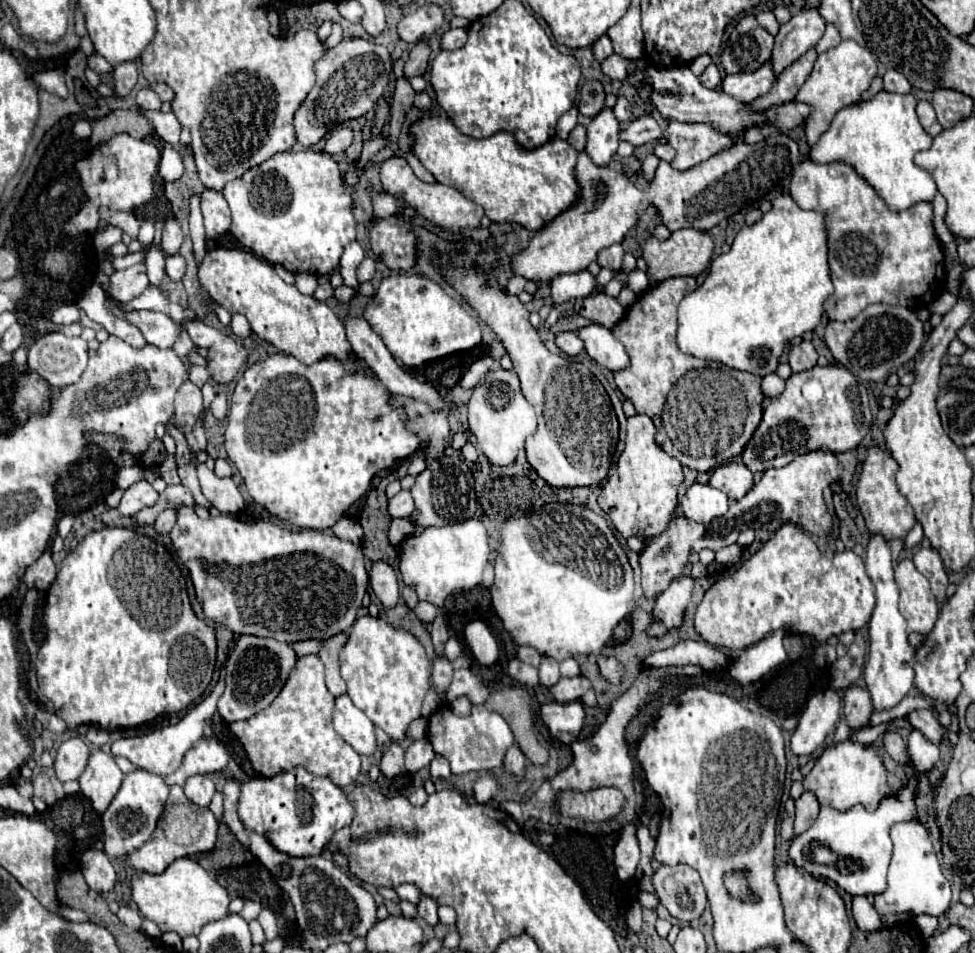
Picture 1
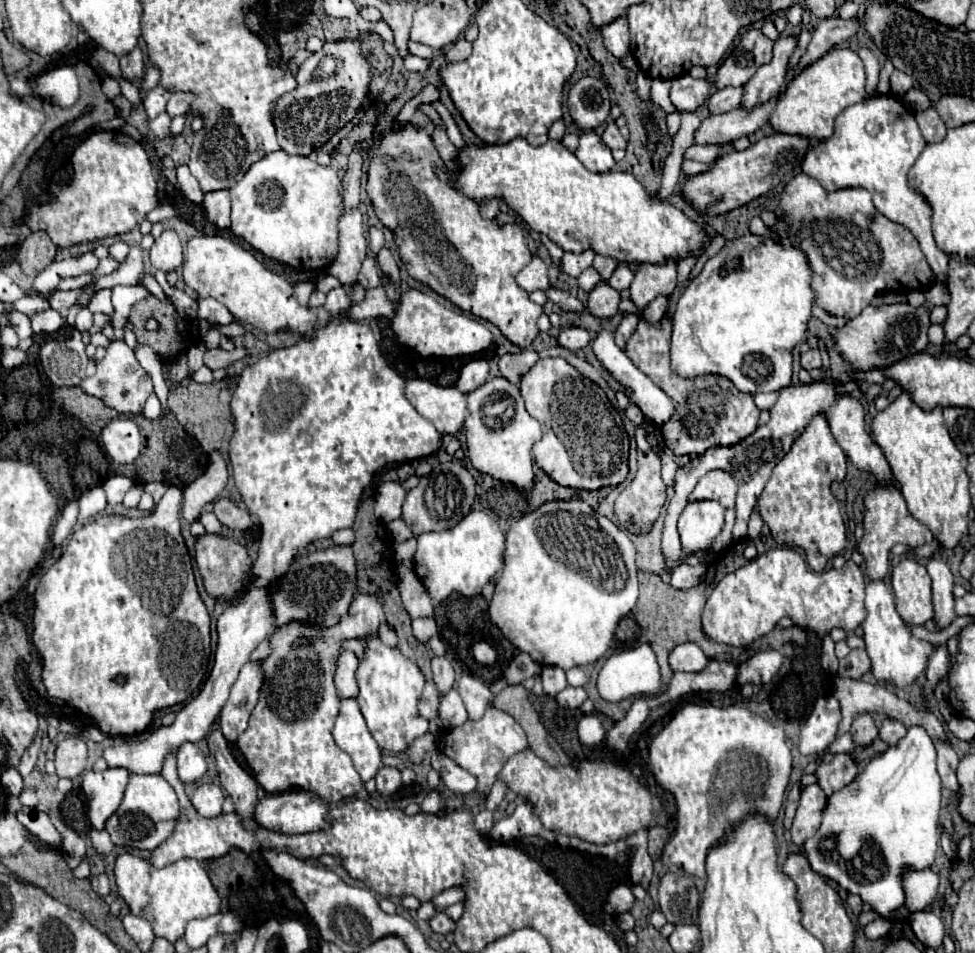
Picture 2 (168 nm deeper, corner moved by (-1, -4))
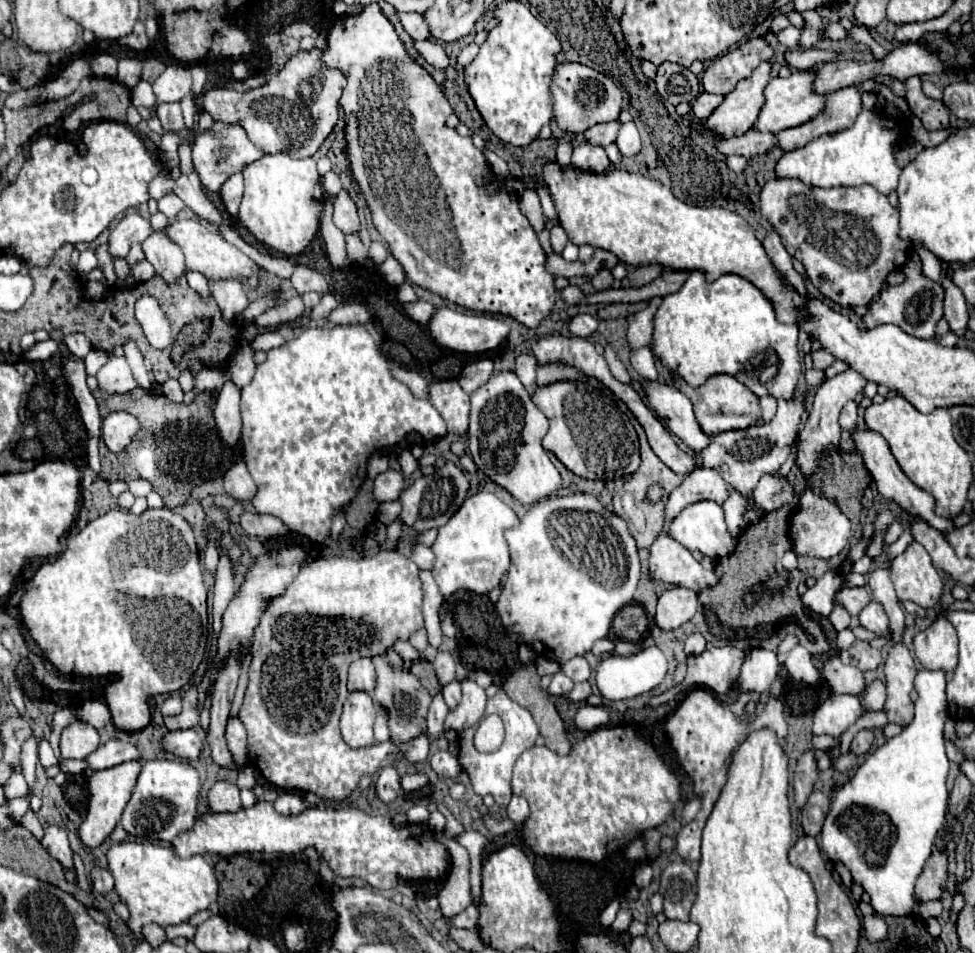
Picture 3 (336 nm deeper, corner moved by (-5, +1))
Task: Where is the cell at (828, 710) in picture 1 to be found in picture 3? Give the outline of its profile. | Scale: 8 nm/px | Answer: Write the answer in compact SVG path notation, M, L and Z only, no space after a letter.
M834 694L826 702L818 706L814 712L814 726L812 734L830 734L830 736L842 736L848 726L852 726L862 714L862 704L858 696L850 694Z

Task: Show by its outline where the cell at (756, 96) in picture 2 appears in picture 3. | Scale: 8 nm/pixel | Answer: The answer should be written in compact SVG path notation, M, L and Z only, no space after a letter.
M762 62L752 76L738 82L738 86L726 94L724 102L706 118L706 126L718 132L720 138L742 136L754 128L758 114L764 106L764 90L772 80L772 64Z

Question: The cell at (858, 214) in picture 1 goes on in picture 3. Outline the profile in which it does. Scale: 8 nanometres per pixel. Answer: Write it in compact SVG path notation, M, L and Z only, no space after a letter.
M776 178L760 192L762 216L780 232L790 256L798 258L820 294L840 306L868 306L886 276L904 268L912 242L900 238L900 216L874 186L816 188L802 180Z

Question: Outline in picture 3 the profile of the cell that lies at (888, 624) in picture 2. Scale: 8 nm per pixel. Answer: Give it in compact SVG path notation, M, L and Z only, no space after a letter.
M872 600L872 602L860 612L860 624L862 624L866 630L870 630L870 632L874 632L874 634L878 634L878 636L884 636L884 634L888 634L890 620L888 620L882 604L876 602L876 600Z

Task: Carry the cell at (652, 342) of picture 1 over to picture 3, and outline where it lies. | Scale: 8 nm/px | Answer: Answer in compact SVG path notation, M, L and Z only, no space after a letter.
M674 374L674 386L692 400L696 420L698 420L702 432L708 436L716 436L720 432L728 432L728 430L746 430L762 418L758 396L752 390L748 390L742 382L738 382L734 376L714 374L702 386L692 388L690 384L686 384L682 380L682 376Z

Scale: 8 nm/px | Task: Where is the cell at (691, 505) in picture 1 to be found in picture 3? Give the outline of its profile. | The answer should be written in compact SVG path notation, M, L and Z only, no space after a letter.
M702 500L698 504L690 504L690 508L684 508L668 526L670 536L686 546L690 552L698 550L710 558L724 558L736 548L736 538L732 538L726 530L726 520L724 520L724 510L720 504L714 500Z

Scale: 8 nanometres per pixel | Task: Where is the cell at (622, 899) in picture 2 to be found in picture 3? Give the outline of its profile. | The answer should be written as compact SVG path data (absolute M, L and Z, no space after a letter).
M614 898L614 900L602 910L602 914L600 914L600 924L602 924L604 928L612 926L612 922L614 922L616 912L620 910L620 906L622 906L622 900L620 900L620 898Z

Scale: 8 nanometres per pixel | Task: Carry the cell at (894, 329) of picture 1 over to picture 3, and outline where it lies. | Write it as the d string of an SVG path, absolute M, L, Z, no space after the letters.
M916 252L906 262L904 274L906 274L904 284L900 284L900 286L888 286L882 292L880 300L872 302L868 306L868 310L866 310L866 314L862 318L862 324L864 324L866 330L872 330L872 328L882 326L882 324L894 324L894 326L902 328L906 334L916 334L916 338L930 340L934 336L938 320L944 314L944 304L942 304L944 292L942 292L942 286L938 282L932 282L932 280L928 280L928 278L922 276L920 258L918 258Z

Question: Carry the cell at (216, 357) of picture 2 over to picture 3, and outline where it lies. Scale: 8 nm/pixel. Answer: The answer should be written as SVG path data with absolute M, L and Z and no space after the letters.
M273 332L257 336L250 343L250 347L254 351L268 351L277 348L280 344L284 344L284 338L280 336L279 332Z

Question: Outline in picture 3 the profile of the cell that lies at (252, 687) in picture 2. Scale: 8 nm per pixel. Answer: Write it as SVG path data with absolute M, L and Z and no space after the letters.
M232 716L228 720L226 742L228 742L230 752L234 752L234 760L238 760L240 764L244 764L246 758L248 758L248 750L246 750L246 728L240 722L238 716Z

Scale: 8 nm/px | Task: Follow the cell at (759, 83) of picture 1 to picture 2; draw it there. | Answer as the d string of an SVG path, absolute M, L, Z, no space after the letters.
M742 87L718 89L710 95L708 109L710 113L728 113L730 109L736 109L740 105L740 97L742 97Z

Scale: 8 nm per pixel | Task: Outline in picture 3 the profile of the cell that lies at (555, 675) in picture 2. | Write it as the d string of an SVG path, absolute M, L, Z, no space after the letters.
M558 670L558 672L552 676L552 682L550 682L548 692L554 694L554 696L564 696L564 694L570 692L572 686L574 686L574 682L572 682L562 670Z

